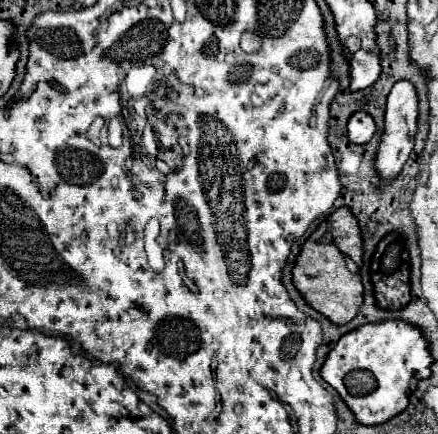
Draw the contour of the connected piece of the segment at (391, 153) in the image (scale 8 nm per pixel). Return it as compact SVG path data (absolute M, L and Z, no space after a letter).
M399 80L387 96L385 132L381 136L381 144L379 144L379 150L377 150L377 172L379 172L381 178L385 178L385 180L395 178L401 172L409 154L413 152L413 140L415 140L415 134L417 134L417 116L419 116L417 90L413 88L413 82Z

